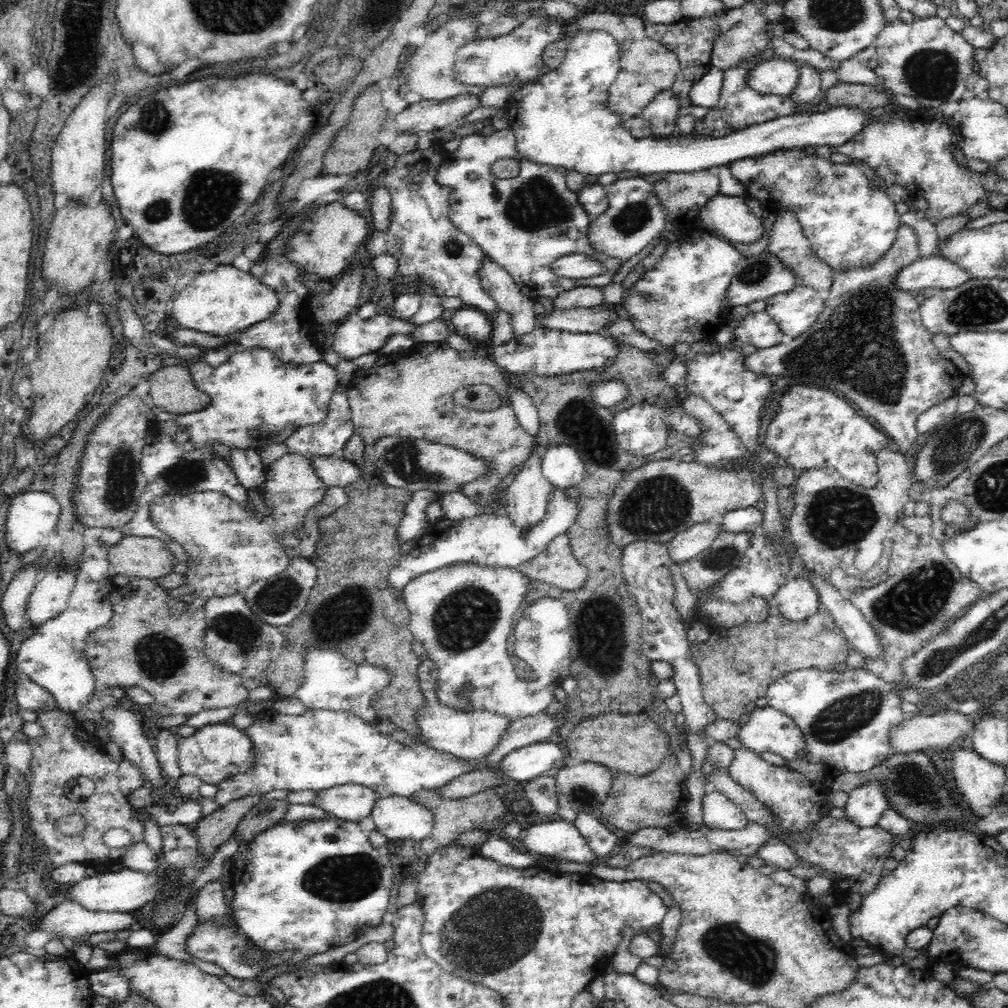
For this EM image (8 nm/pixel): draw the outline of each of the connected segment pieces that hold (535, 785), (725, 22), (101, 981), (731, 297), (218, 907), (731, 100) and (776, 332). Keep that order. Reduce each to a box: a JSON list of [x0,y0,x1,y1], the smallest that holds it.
[[525,775,560,817],[645,8,743,109],[88,965,130,1001],[728,252,799,305],[196,879,234,920],[716,50,809,132],[730,309,787,349]]

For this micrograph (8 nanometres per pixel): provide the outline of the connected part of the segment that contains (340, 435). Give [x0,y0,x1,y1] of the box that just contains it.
[284,382,355,456]

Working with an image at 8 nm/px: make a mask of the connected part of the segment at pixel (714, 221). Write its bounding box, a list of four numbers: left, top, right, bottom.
[697,192,764,244]

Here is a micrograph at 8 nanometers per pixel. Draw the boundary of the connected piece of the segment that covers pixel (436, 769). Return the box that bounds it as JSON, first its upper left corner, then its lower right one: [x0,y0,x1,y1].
[212,710,479,806]

